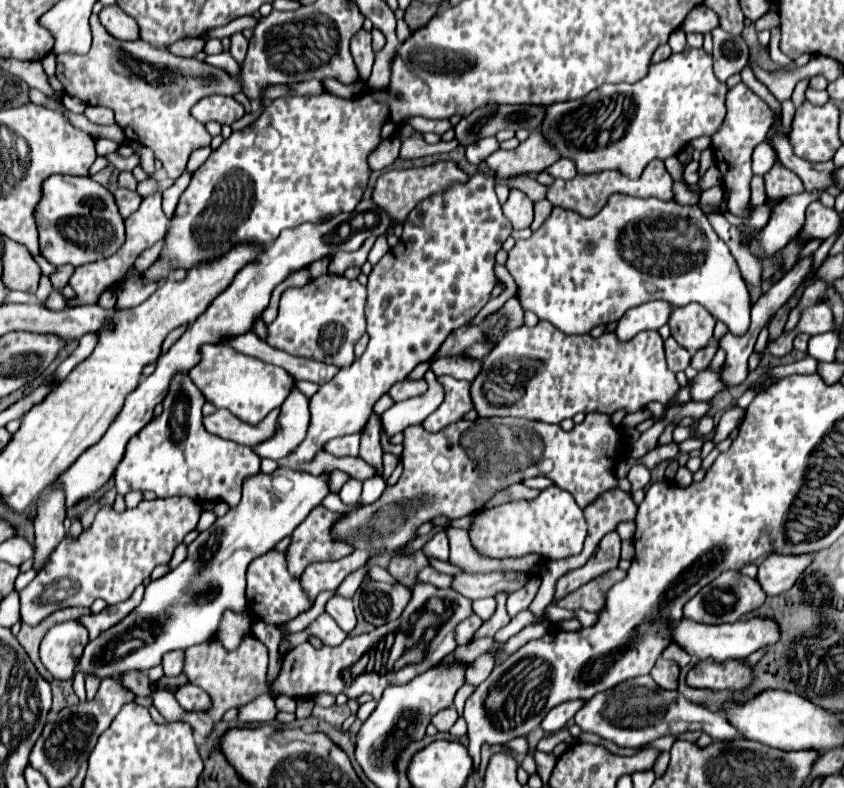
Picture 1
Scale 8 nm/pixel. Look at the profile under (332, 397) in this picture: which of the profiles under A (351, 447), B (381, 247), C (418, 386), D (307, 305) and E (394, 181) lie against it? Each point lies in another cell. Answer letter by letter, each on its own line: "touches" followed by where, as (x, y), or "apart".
A: touches (339, 437)
B: touches (381, 257)
C: touches (396, 382)
D: touches (364, 309)
E: touches (433, 195)

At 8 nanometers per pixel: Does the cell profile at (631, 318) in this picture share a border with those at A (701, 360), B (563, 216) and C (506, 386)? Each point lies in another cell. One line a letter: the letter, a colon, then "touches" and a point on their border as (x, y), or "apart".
A: apart
B: touches (646, 302)
C: touches (635, 335)

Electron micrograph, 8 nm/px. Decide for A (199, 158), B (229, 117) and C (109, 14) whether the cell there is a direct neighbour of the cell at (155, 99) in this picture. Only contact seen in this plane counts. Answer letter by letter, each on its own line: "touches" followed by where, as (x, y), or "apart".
A: touches (191, 153)
B: touches (204, 98)
C: touches (111, 33)

